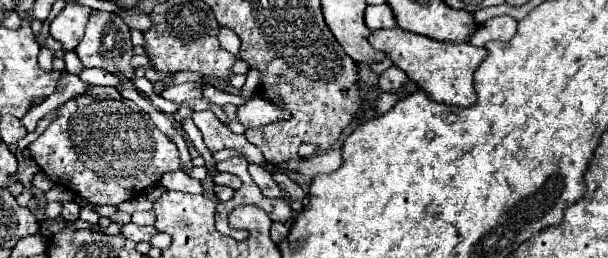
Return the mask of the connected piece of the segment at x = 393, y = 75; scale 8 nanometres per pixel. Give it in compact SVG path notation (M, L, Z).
M393 65L391 69L387 69L387 71L379 77L379 85L381 85L381 89L387 91L387 93L401 93L407 81L409 81L409 79L407 79L405 71L401 71L401 69L395 67L395 65Z

